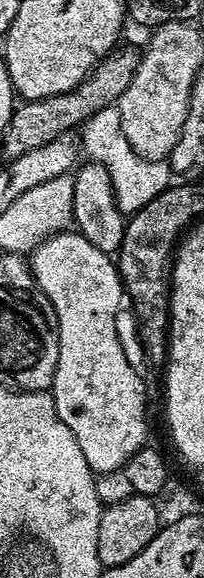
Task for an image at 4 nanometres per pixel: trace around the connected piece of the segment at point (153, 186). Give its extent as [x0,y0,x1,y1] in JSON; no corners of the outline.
[78,105,173,216]

